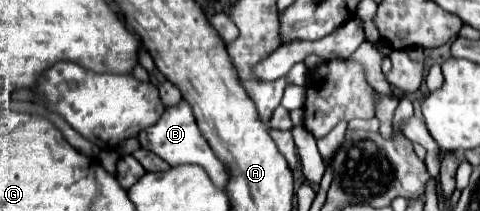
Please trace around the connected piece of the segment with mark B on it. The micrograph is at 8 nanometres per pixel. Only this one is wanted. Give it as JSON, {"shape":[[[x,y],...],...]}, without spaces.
{"shape":[[[181,100],[175,106],[167,106],[165,112],[161,114],[161,118],[153,126],[141,130],[141,134],[137,134],[137,138],[141,142],[141,148],[157,154],[169,166],[181,166],[181,164],[199,164],[199,166],[205,166],[207,174],[211,176],[211,180],[219,188],[227,186],[227,182],[231,180],[231,174],[227,174],[225,164],[215,156],[215,152],[209,148],[209,142],[203,138],[201,130],[197,128],[193,110],[191,110],[191,106],[185,100]]]}

